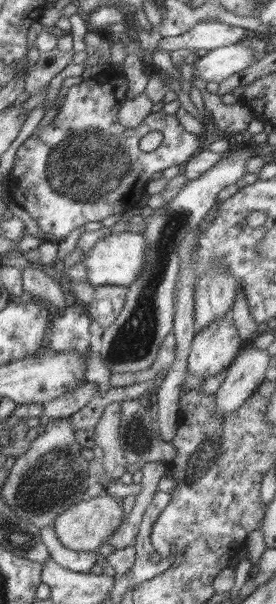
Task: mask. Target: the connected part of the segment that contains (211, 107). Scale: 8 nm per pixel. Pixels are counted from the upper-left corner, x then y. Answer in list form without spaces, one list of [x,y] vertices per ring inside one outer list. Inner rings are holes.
[[[193,76],[191,82],[200,92],[206,111],[210,112],[208,116],[210,126],[224,131],[227,135],[232,135],[246,129],[248,123],[256,117],[249,111],[247,105],[244,106],[240,102],[240,99],[234,105],[224,105],[220,95],[206,91],[206,81]]]

